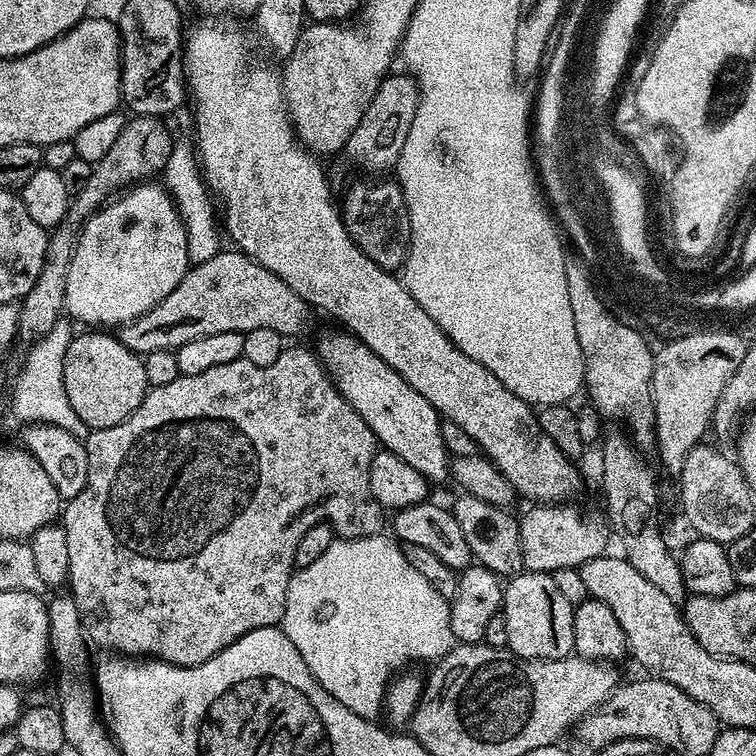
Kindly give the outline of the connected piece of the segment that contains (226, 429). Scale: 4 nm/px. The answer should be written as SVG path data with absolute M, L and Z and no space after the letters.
M285 347L278 354L278 358L274 358L274 362L270 362L270 366L254 366L254 362L241 358L234 362L226 362L223 366L213 366L211 370L206 370L202 374L178 375L169 385L162 385L149 390L144 395L144 400L138 406L138 410L134 410L134 414L130 414L130 418L126 418L118 426L98 428L89 431L87 435L84 440L84 449L88 459L86 486L82 486L82 490L78 495L67 501L62 508L62 525L69 551L69 570L66 584L72 593L74 602L77 604L78 614L81 616L87 639L92 644L94 642L98 647L108 648L104 650L111 650L116 654L147 654L157 660L164 660L167 664L177 664L187 668L198 666L209 660L214 654L226 650L226 646L238 642L238 638L242 638L242 634L250 634L250 630L270 628L279 625L283 621L288 581L294 571L298 541L301 540L302 534L306 534L306 530L310 530L310 526L322 523L328 524L337 537L345 540L354 540L357 536L379 536L386 528L385 509L375 500L374 494L370 490L371 460L375 458L378 451L376 436L370 430L370 426L366 426L366 422L362 422L362 418L356 413L354 406L350 406L350 402L346 402L346 398L336 389L336 385L328 376L328 371L321 364L320 357L316 355L315 351L309 349L307 352L304 348Z

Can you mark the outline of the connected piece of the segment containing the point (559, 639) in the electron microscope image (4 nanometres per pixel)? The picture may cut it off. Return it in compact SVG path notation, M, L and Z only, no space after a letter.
M521 571L511 577L504 588L502 611L506 618L508 648L527 660L561 660L574 652L574 606L554 586L547 572Z

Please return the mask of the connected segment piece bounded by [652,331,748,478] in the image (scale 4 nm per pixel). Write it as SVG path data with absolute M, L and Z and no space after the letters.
M736 331L725 335L711 335L708 332L690 334L688 337L669 339L664 349L655 353L652 362L652 405L656 419L656 443L654 452L660 455L660 464L672 475L679 477L682 462L691 448L697 447L712 421L712 411L716 409L718 398L722 398L722 390L726 390L726 382L734 378L734 370L738 370L738 362L746 356L748 344L736 339Z

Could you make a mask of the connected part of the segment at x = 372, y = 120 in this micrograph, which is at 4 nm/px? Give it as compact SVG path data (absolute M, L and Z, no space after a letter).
M389 74L384 77L378 86L378 94L362 114L362 122L358 122L354 134L350 134L348 139L346 153L349 158L368 172L395 169L402 146L406 143L406 134L410 134L410 122L414 122L420 101L420 86L411 75L403 75Z

